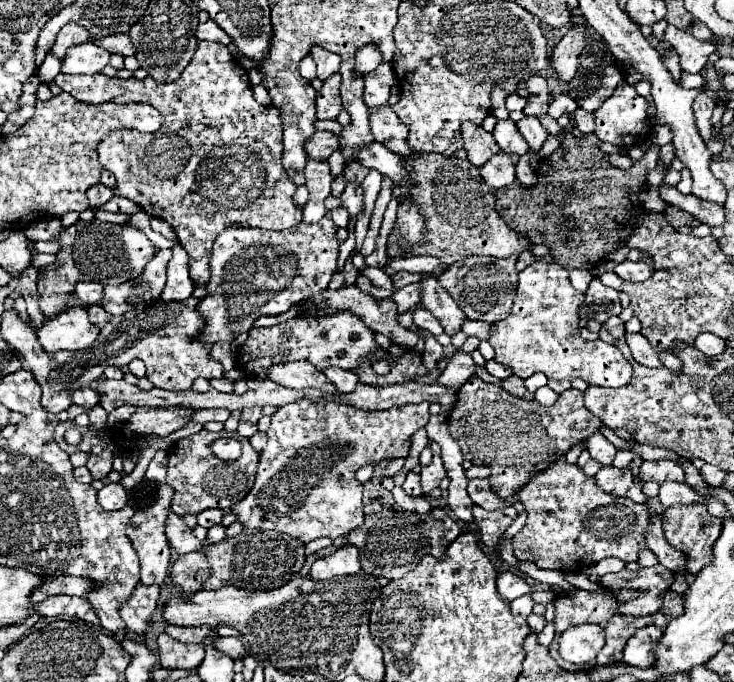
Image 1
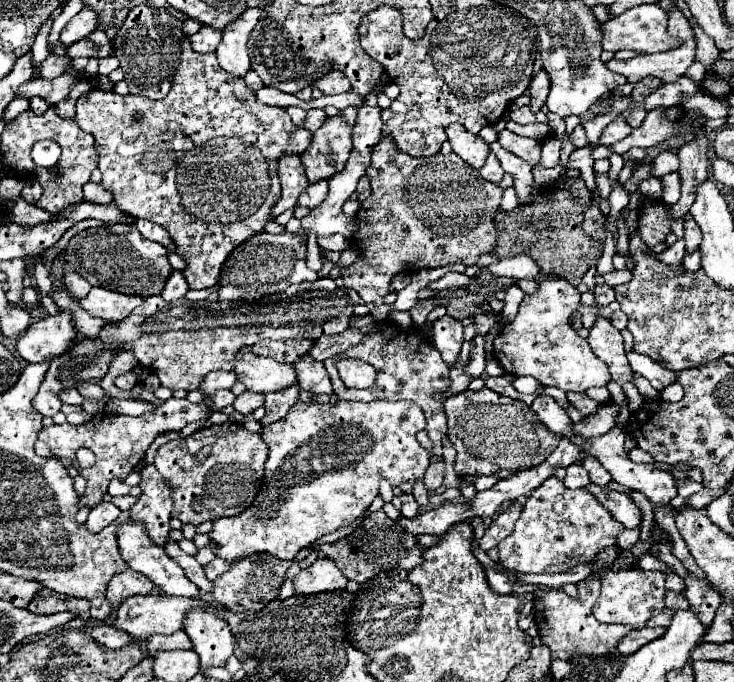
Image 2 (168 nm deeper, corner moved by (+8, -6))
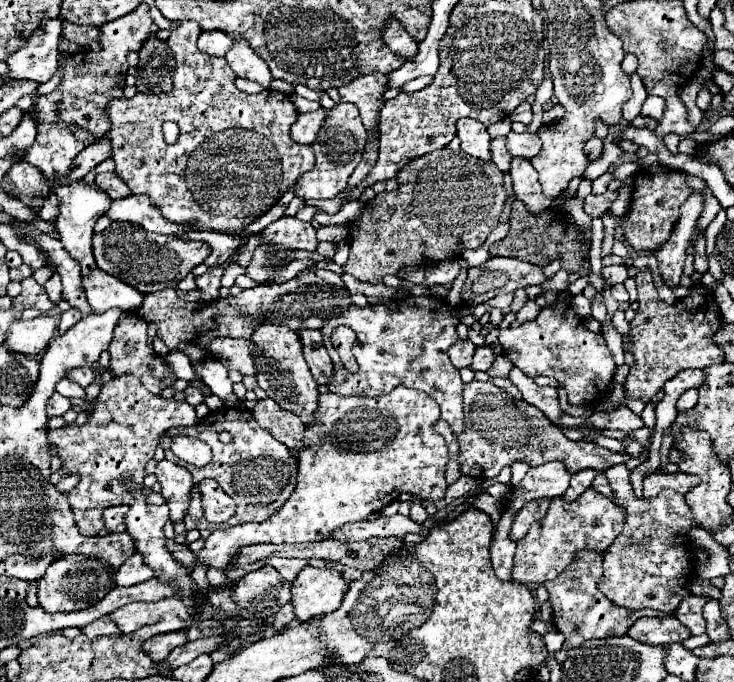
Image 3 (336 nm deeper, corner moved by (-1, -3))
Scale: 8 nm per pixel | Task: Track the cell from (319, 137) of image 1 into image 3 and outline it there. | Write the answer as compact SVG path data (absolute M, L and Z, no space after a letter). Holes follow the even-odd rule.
M339 102L331 110L327 110L327 116L323 120L323 128L319 130L317 140L311 144L315 150L317 164L313 170L299 176L295 182L295 196L299 198L335 198L339 192L345 190L349 176L353 174L355 166L361 162L361 154L367 142L365 128L359 118L359 110L355 104Z

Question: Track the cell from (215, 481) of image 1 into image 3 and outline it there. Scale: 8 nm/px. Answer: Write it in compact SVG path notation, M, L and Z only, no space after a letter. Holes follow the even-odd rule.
M219 408L215 412L209 412L205 418L201 418L201 422L197 422L195 426L183 426L179 428L181 434L185 436L195 436L201 438L203 442L207 442L213 448L213 460L203 466L197 468L193 464L187 464L179 458L173 456L173 452L169 450L171 444L171 436L165 434L161 436L161 446L165 448L165 458L185 466L191 474L193 474L193 496L189 501L187 515L183 521L187 530L225 530L231 528L235 524L245 524L245 522L263 522L267 520L271 514L279 512L281 504L285 504L291 496L291 490L295 490L297 484L297 458L293 456L293 452L281 444L279 440L275 440L267 430L263 430L257 420L253 418L253 414L249 410L243 408ZM227 430L233 434L233 442L231 444L223 444L219 440L219 434ZM205 478L213 478L217 480L217 484L237 502L237 514L235 518L223 522L223 524L211 524L207 520L203 520L203 506L201 506L201 490L199 484Z

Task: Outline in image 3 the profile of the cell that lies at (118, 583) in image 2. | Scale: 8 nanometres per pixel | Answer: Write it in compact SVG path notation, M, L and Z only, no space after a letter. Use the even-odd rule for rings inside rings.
M135 552L129 560L125 560L119 566L119 570L115 574L115 582L119 586L133 586L133 584L141 584L153 576L155 576L155 572L151 572L151 568L147 568L147 562L143 560L143 556L139 556Z

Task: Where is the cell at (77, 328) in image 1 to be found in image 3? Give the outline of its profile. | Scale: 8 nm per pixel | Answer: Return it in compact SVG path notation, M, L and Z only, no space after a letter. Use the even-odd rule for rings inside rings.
M37 316L31 320L15 320L5 336L3 346L9 352L37 358L45 352L51 338L57 334L51 316Z

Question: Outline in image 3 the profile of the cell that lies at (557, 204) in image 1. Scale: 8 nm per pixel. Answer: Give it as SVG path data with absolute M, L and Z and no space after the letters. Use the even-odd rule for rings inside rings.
M515 200L511 210L511 230L503 240L495 242L489 248L489 254L509 256L509 258L517 258L529 264L539 264L539 266L547 266L553 260L557 260L557 256L561 256L561 266L567 272L579 272L585 266L585 258L581 256L581 244L583 244L583 230L577 224L567 222L561 212L545 210L543 214L533 216L523 208L519 200Z

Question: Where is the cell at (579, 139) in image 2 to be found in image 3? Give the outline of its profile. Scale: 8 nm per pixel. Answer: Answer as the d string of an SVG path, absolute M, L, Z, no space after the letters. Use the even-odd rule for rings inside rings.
M597 136L591 138L587 144L585 144L585 154L589 160L595 160L601 156L601 150L603 150L603 140L599 140Z

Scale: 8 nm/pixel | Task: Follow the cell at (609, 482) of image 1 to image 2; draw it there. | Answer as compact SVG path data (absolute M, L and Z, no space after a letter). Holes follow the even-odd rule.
M590 483L586 487L612 515L614 519L618 519L626 529L636 529L642 521L642 511L638 507L638 503L626 495L626 493L618 493L618 491L612 491L608 487L600 487L600 485L594 485Z

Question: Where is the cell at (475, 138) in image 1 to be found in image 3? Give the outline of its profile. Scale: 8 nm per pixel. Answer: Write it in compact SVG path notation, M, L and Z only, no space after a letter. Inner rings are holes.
M459 118L457 120L457 136L461 140L461 150L469 156L491 160L489 150L489 134L487 128L475 118Z

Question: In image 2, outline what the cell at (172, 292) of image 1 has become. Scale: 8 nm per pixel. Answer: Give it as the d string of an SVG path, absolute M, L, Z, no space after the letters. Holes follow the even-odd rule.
M172 271L170 273L170 279L166 281L166 287L162 289L162 299L164 301L176 301L176 299L182 299L186 293L188 293L188 283L186 279L182 277L180 271Z

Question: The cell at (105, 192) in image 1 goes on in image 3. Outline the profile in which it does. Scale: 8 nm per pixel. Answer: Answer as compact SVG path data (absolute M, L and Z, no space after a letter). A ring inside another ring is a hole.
M107 172L107 174L97 174L95 178L95 184L105 190L111 200L121 200L121 198L127 198L131 194L129 186L119 178L117 172Z

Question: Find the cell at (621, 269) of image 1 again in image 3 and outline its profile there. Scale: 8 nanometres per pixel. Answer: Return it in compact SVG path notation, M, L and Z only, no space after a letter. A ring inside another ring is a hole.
M603 266L603 272L601 272L603 280L607 284L617 284L617 282L623 282L627 278L627 268L625 266Z

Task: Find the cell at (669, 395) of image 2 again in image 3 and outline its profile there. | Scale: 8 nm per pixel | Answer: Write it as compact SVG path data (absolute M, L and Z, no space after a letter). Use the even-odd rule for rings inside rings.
M687 390L679 400L677 400L677 410L691 410L697 406L697 390Z

